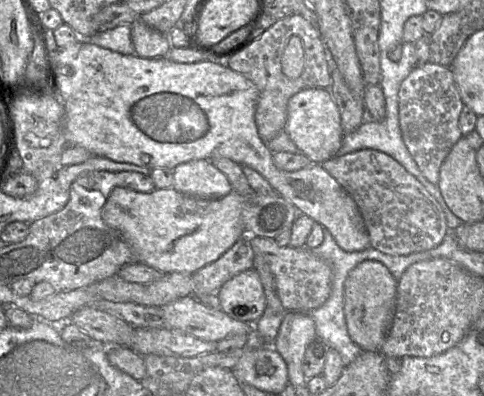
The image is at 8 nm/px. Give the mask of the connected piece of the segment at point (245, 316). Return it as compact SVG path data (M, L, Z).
M246 270L227 280L217 292L220 309L230 318L251 324L263 315L267 303L258 273Z

